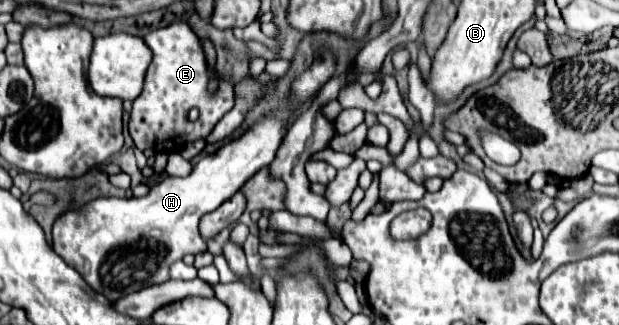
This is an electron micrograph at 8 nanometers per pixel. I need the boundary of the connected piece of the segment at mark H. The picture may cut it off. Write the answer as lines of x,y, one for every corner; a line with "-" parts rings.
290,108
268,114
262,122
258,122
250,132
242,138
224,144
216,154
204,156
186,178
166,178
160,184
152,186
148,196
142,198
96,198
88,202
80,212
62,214
52,228
52,250
66,260
80,276
84,276
86,284
94,290
104,294
108,300
118,300
120,296
128,296
140,288
162,284
170,278
170,266
182,260
186,254
200,254
206,252
206,242
198,234
198,220
216,210
222,202
234,196
242,184
254,176
260,168
270,166
276,156
276,150
284,138
284,124
290,116

